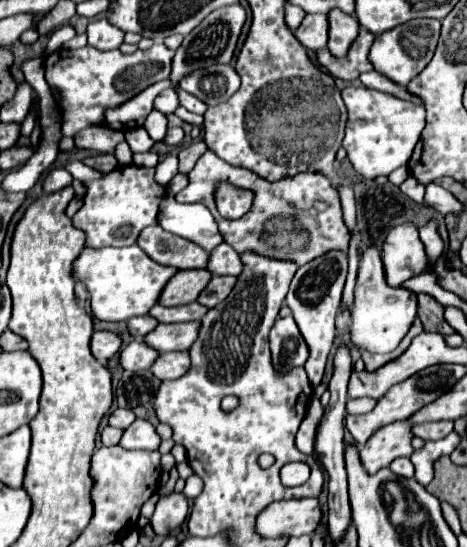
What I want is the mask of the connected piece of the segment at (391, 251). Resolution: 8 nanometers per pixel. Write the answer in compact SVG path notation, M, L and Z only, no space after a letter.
M402 223L388 233L382 245L382 263L388 285L392 287L402 285L406 279L426 269L428 257L414 223Z

